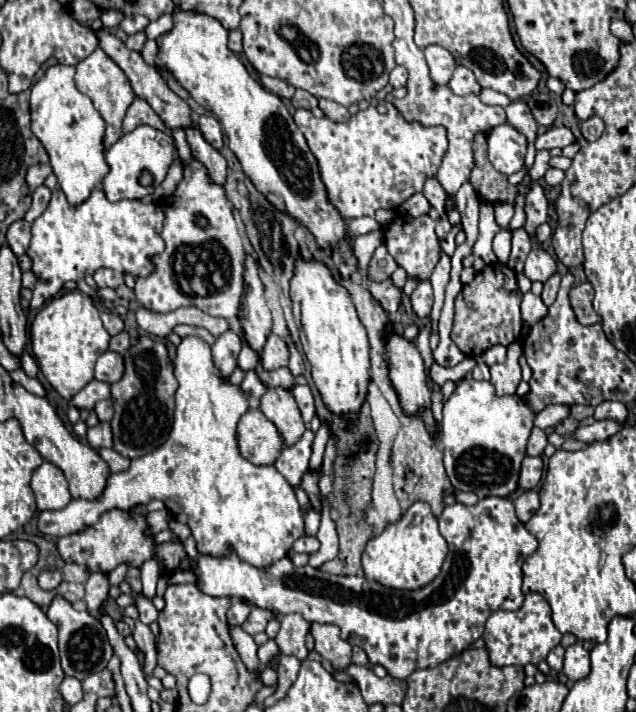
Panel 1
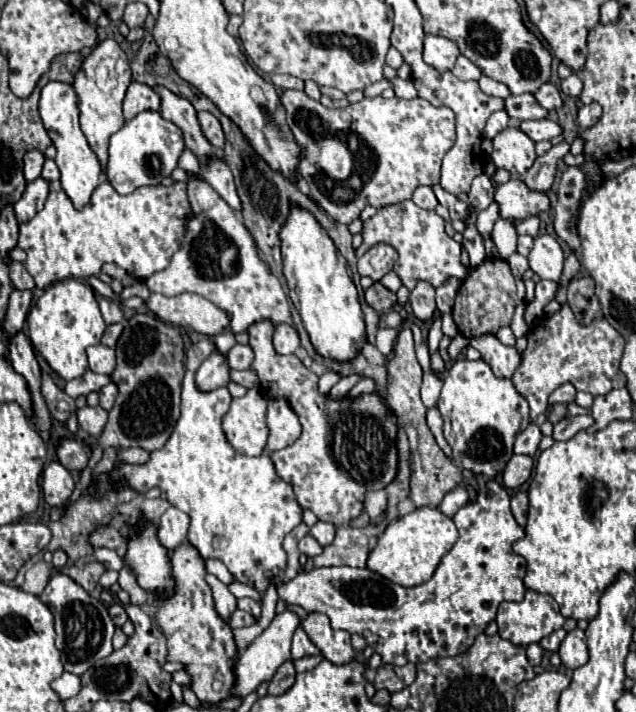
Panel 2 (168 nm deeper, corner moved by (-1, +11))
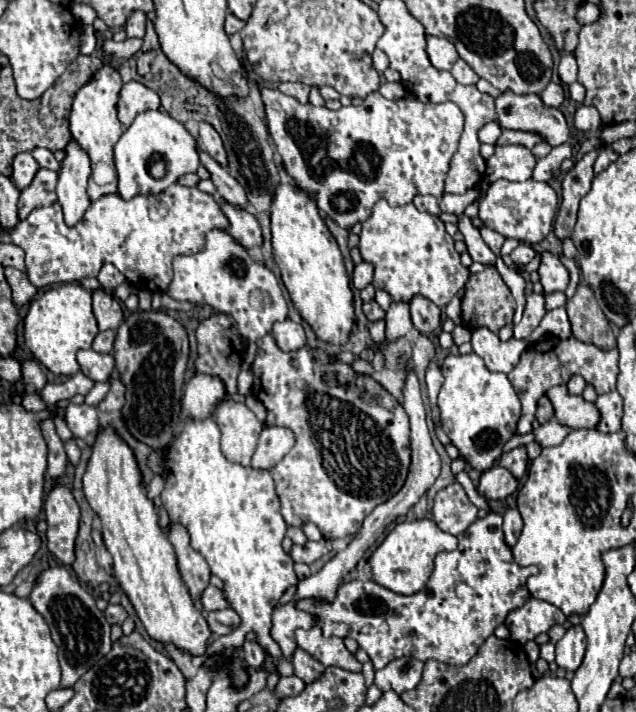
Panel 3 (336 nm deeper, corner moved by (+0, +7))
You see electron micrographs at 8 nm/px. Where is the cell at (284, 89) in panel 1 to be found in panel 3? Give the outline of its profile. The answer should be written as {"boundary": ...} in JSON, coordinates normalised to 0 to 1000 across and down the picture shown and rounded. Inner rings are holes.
{"boundary":[[[443,115],[443,118],[437,118],[437,126],[447,129],[447,132],[453,132],[453,135],[462,135],[472,143],[484,143],[487,121],[475,118],[475,115]]]}

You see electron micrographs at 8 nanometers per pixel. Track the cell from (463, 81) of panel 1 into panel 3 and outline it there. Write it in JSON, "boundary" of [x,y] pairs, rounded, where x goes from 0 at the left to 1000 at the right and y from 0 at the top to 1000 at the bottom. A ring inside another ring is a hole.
{"boundary":[[[717,84],[708,101],[711,101],[711,107],[714,107],[723,118],[748,118],[748,115],[755,112],[752,104],[748,104],[730,84]]]}

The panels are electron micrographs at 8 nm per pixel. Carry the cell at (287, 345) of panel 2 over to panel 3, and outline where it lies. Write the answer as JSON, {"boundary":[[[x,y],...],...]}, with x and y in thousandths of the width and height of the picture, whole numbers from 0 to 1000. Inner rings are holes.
{"boundary":[[[456,447],[447,452],[434,452],[428,461],[428,472],[431,472],[431,478],[443,494],[472,492],[481,483],[481,469],[478,469],[475,455],[459,452]]]}

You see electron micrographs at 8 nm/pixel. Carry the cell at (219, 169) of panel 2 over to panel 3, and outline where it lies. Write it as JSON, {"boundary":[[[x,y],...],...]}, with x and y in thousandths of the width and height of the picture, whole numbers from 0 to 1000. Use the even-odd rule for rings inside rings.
{"boundary":[[[352,281],[343,284],[352,303],[358,306],[362,317],[358,326],[387,348],[393,346],[409,346],[412,343],[412,326],[409,326],[409,315],[399,306],[399,301],[393,301],[384,292],[365,292],[365,287],[352,287]]]}

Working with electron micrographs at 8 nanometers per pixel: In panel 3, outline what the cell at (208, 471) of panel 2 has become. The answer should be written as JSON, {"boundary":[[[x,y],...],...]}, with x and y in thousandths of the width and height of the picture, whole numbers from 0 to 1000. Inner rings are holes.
{"boundary":[[[330,584],[321,590],[296,587],[289,593],[286,607],[277,610],[261,635],[255,671],[255,708],[267,730],[296,744],[302,770],[324,784],[333,806],[352,817],[352,840],[381,868],[381,876],[365,890],[333,899],[324,919],[302,921],[302,933],[314,938],[327,921],[340,921],[358,907],[377,910],[384,893],[399,885],[409,907],[434,924],[437,947],[461,948],[461,934],[443,924],[440,907],[425,893],[425,865],[437,840],[453,823],[469,820],[462,787],[443,772],[453,736],[440,722],[428,666],[355,646],[346,632],[346,601]]]}

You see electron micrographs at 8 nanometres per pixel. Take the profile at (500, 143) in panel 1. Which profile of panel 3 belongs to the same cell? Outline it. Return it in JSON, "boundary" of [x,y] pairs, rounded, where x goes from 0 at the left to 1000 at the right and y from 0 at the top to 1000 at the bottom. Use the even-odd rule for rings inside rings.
{"boundary":[[[818,202],[780,205],[777,219],[764,225],[764,256],[792,253],[830,253],[843,233],[843,222],[836,213]]]}

